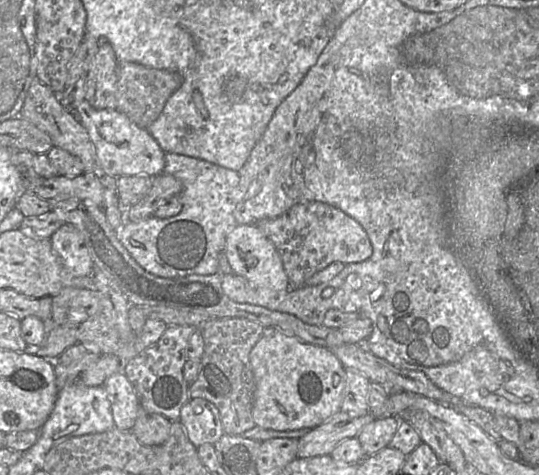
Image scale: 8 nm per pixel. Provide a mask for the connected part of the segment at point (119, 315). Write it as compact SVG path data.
M73 198L53 202L51 210L61 212L65 224L76 227L83 235L95 267L91 277L94 290L100 294L101 312L99 315L107 319L123 341L131 342L137 336L129 323L128 311L131 306L165 306L203 315L209 319L245 318L265 328L275 328L285 335L293 335L306 343L326 348L335 348L345 343L339 328L309 325L287 313L232 301L222 289L222 275L219 273L162 278L145 271L122 245L101 206Z

